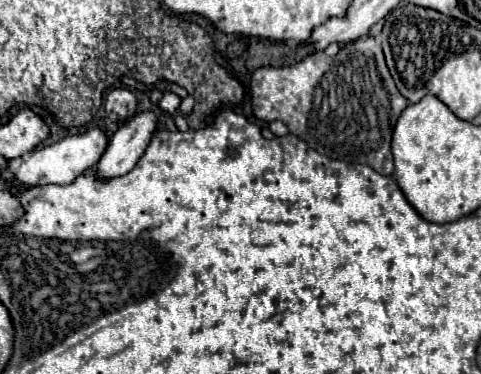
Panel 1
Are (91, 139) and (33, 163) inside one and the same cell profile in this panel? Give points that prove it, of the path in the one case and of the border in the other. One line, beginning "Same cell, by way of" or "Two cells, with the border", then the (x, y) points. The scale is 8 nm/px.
Same cell, by way of (56, 157)

